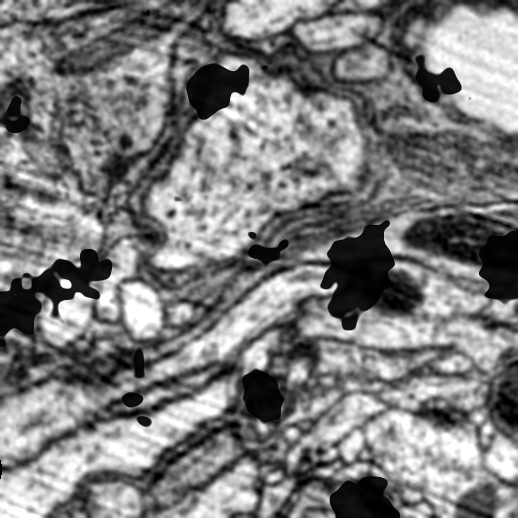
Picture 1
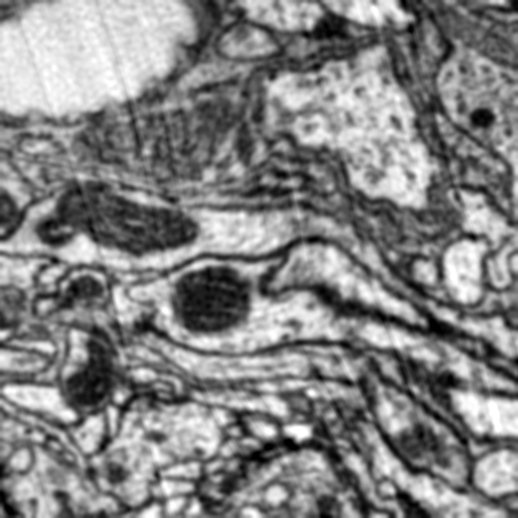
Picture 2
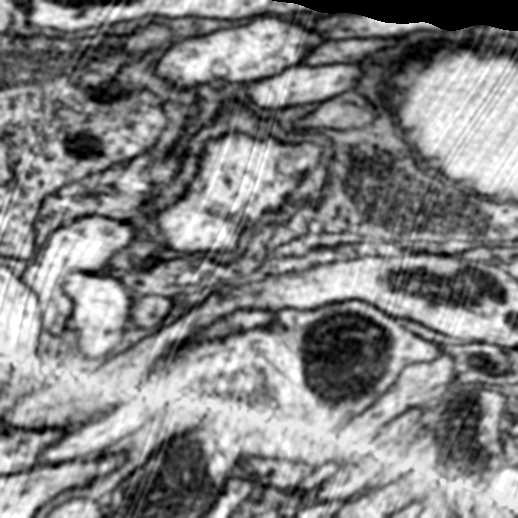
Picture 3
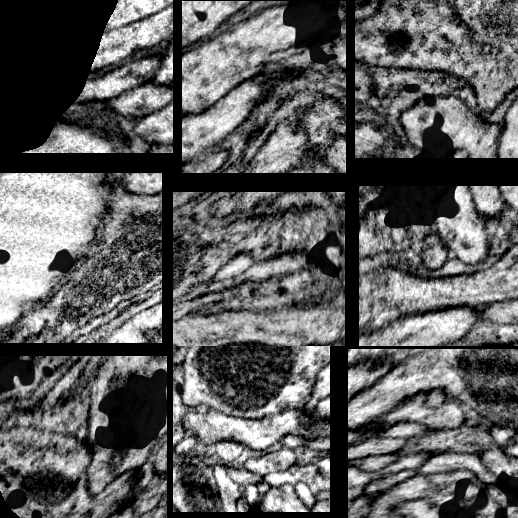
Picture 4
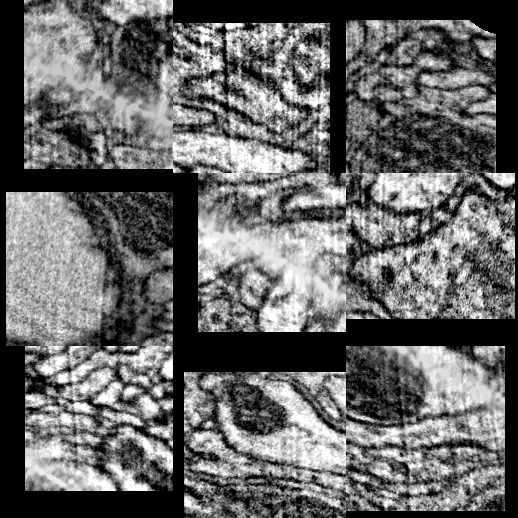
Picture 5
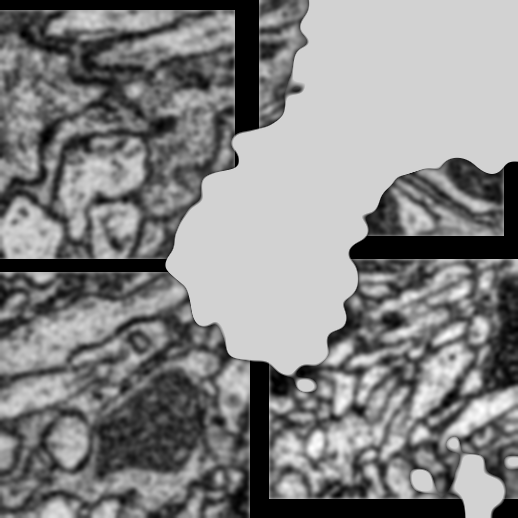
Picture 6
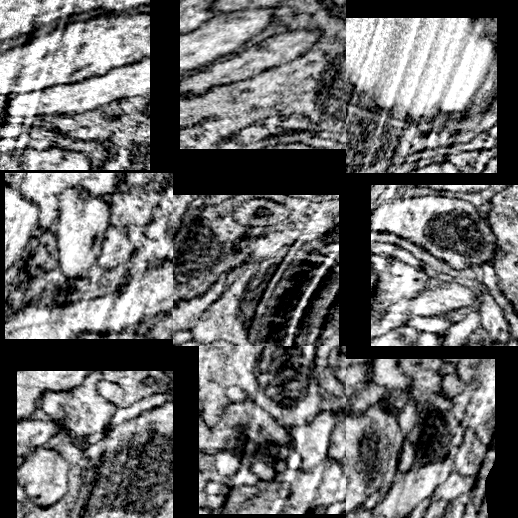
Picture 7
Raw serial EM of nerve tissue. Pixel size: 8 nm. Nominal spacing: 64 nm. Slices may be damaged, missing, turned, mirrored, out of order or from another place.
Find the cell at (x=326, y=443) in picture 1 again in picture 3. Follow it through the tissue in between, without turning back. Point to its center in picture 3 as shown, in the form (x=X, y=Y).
(x=343, y=483)

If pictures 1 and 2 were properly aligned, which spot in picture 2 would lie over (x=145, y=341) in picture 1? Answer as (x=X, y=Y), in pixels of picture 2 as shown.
(x=465, y=308)

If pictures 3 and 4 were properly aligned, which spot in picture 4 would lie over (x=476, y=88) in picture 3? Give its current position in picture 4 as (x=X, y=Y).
(x=22, y=197)

